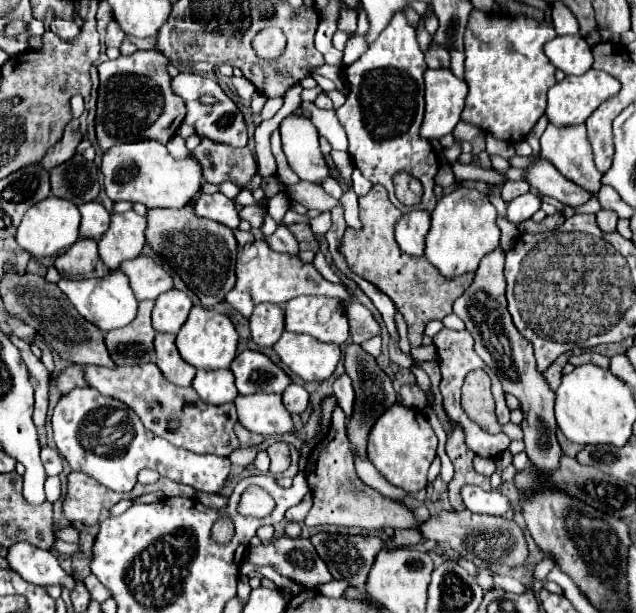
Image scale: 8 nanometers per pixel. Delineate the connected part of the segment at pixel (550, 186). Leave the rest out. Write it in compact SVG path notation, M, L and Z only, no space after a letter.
M540 158L536 160L528 170L526 170L526 178L530 182L532 188L536 188L542 196L552 196L556 200L560 200L566 206L580 206L584 204L592 194L588 194L586 190L582 190L580 186L572 184L570 180L566 180L548 160Z

